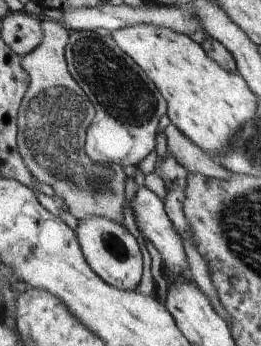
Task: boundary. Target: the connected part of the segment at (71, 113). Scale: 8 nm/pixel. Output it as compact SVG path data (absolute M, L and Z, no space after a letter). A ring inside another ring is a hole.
M41 18L42 43L21 56L20 65L28 73L28 89L18 112L17 145L28 171L50 185L66 203L69 212L80 219L100 215L124 223L124 183L127 175L119 163L92 163L86 155L85 137L95 107L72 79L65 59L69 30L60 22Z

